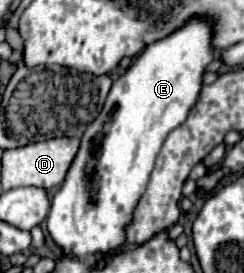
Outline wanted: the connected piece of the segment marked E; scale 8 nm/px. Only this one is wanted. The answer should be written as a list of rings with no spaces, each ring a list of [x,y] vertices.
[[[195,17],[163,41],[147,45],[143,53],[135,57],[133,65],[113,83],[101,115],[97,115],[97,119],[85,129],[79,151],[67,171],[63,185],[55,193],[51,211],[47,215],[47,231],[67,257],[97,257],[125,245],[125,227],[129,225],[129,219],[133,219],[133,211],[147,187],[155,157],[169,131],[173,131],[187,119],[191,107],[199,97],[205,67],[211,61],[211,23],[207,19]]]

